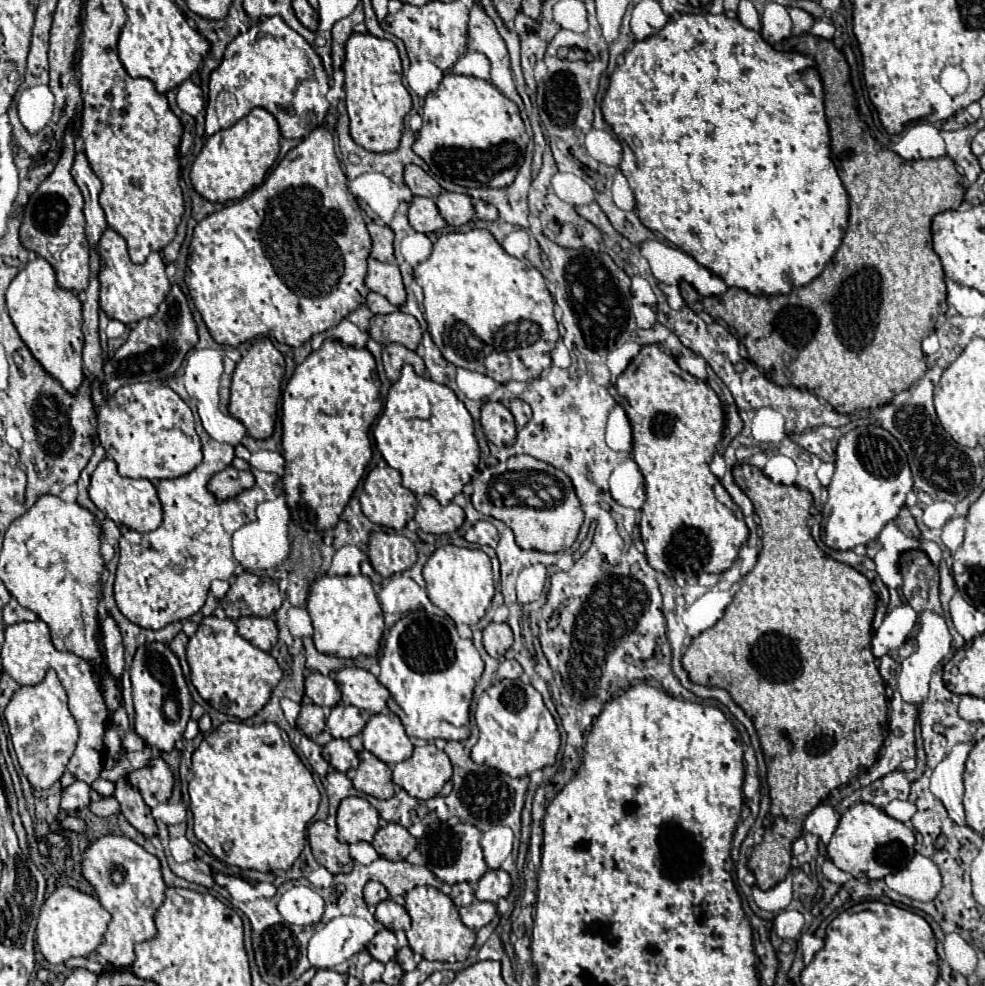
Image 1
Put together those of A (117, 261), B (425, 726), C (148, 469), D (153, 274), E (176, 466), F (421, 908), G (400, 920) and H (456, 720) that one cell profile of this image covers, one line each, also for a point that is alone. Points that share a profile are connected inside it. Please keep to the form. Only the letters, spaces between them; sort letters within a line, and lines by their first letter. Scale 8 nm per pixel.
A D
B H
C E
F
G

